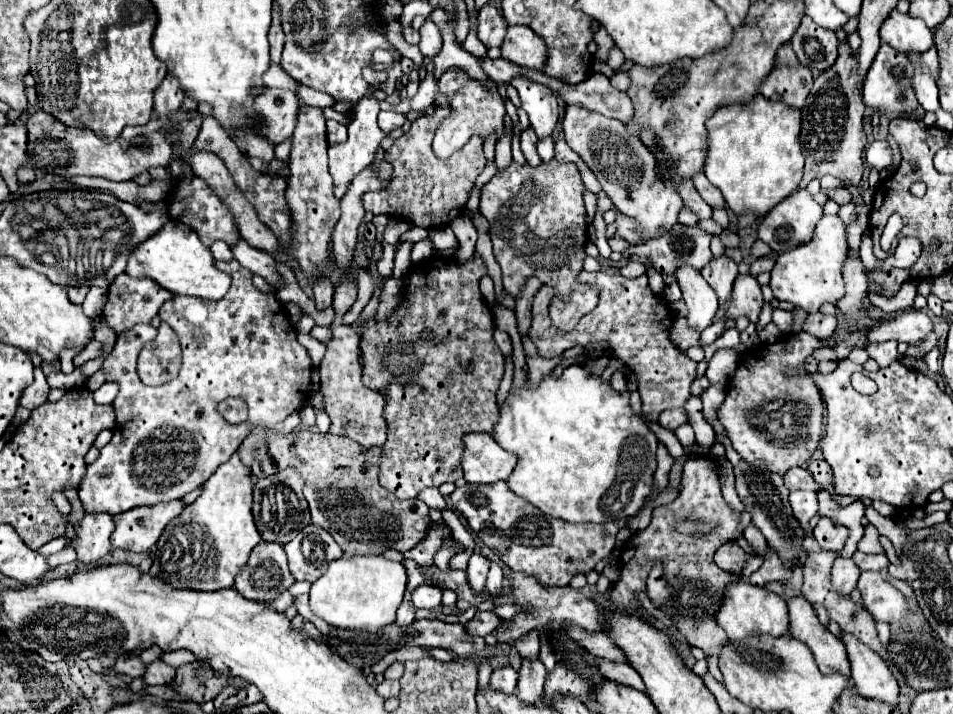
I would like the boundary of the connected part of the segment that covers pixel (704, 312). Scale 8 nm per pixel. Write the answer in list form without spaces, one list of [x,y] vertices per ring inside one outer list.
[[[683,266],[681,270],[677,270],[675,276],[683,290],[683,300],[687,304],[685,320],[689,324],[689,328],[703,332],[707,326],[711,326],[711,322],[717,314],[717,308],[719,308],[717,294],[705,282],[705,278],[689,266]]]

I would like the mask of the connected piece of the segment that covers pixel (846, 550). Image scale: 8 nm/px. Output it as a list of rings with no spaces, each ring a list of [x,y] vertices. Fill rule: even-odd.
[[[819,491],[819,516],[825,516],[837,524],[845,524],[849,528],[849,538],[839,552],[841,558],[851,558],[857,552],[857,542],[865,534],[865,526],[861,524],[861,518],[865,514],[865,504],[863,502],[853,502],[849,506],[837,506],[829,494],[825,491]],[[833,504],[833,506],[829,506]]]

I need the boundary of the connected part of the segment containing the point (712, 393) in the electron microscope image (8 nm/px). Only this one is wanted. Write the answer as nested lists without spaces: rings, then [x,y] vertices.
[[[709,386],[709,388],[701,394],[701,400],[703,400],[703,416],[705,416],[705,420],[713,426],[715,434],[727,436],[727,434],[725,434],[725,428],[721,428],[721,422],[719,422],[719,418],[717,418],[717,408],[719,408],[721,402],[725,400],[725,386]]]

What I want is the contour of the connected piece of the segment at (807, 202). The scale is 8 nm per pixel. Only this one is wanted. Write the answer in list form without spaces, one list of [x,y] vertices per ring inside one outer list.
[[[801,188],[789,194],[785,200],[781,200],[771,212],[765,214],[765,218],[759,224],[759,238],[767,242],[775,252],[787,252],[803,242],[809,242],[813,238],[815,226],[823,216],[823,206],[815,202],[815,198],[809,194],[809,190]]]

